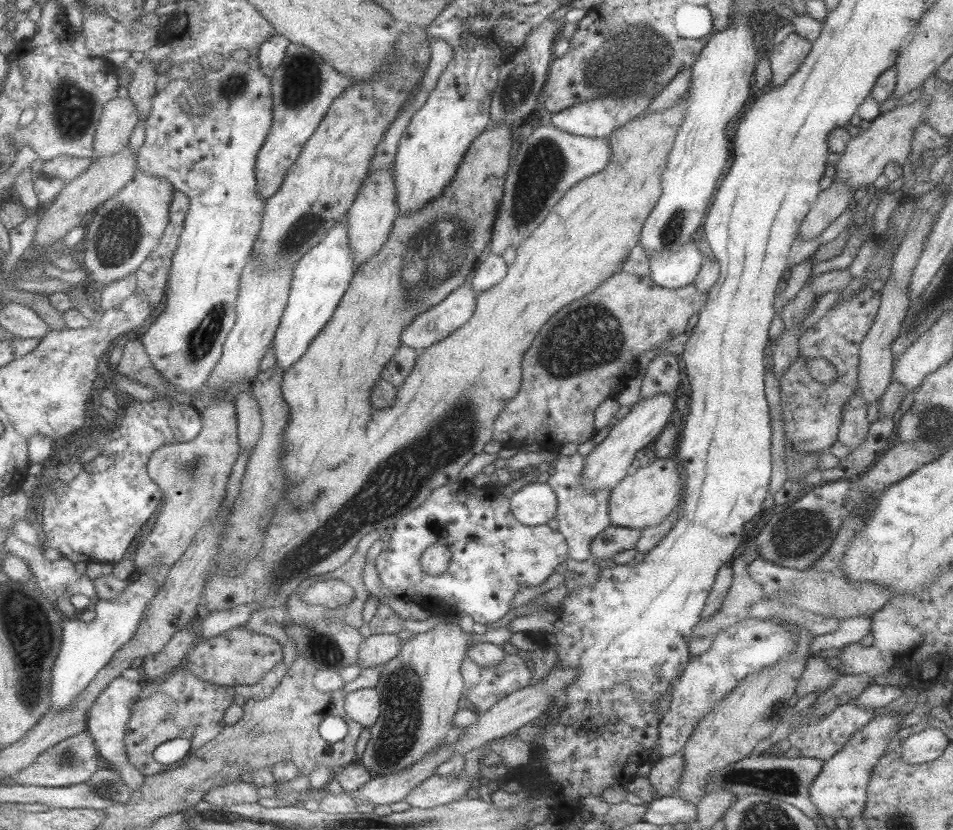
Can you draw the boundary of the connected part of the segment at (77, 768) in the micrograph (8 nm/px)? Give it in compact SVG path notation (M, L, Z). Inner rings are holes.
M89 730L84 731L42 753L34 765L10 775L7 783L54 788L75 786L92 780L92 777L100 770L101 759L102 754L95 736Z

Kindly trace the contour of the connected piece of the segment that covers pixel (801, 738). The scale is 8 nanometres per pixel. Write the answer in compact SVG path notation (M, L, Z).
M857 697L852 698L846 704L837 706L828 717L794 728L787 738L790 741L791 748L798 748L800 757L824 759L824 762L832 758L836 752L840 752L844 748L844 744L852 738L854 732L858 732L862 726L866 726L874 717L876 709L860 709L856 701L858 701Z

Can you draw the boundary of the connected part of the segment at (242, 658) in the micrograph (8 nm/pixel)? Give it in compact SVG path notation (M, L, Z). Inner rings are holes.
M241 625L210 640L202 640L190 653L186 666L206 681L238 688L240 685L258 684L266 678L268 672L284 662L284 658L284 644L272 636L254 632L246 628L246 625Z

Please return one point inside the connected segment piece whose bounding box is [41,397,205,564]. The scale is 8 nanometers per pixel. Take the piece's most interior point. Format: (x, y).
(95, 518)

